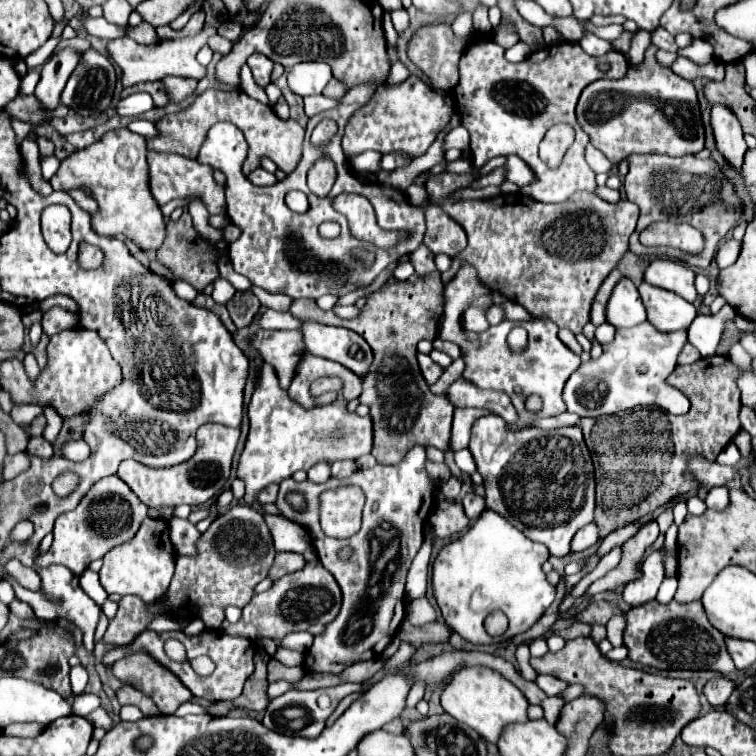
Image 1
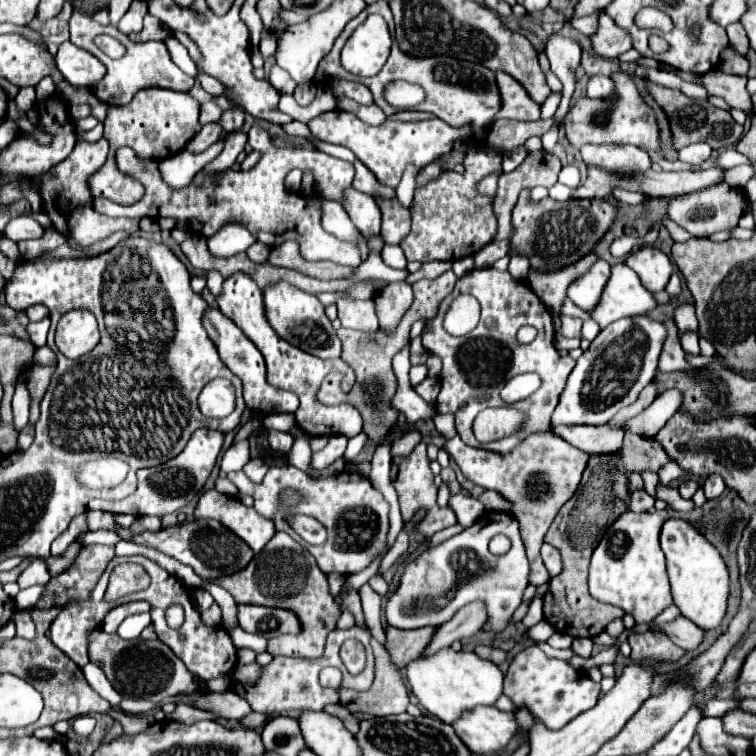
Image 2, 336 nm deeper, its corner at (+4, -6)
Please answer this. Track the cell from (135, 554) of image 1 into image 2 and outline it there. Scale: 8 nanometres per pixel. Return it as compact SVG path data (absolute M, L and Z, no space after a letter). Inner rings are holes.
M129 602L129 604L123 604L123 606L117 606L113 608L107 616L105 616L105 622L103 622L103 630L105 632L117 632L119 624L131 616L131 614L139 614L139 612L149 612L149 604L147 602Z

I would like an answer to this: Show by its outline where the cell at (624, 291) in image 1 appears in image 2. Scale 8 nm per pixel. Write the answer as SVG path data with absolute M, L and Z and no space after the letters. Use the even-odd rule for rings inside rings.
M597 260L591 270L587 270L587 274L583 274L583 278L577 278L569 288L567 288L567 296L583 310L591 310L597 302L599 296L607 284L611 266L605 260Z

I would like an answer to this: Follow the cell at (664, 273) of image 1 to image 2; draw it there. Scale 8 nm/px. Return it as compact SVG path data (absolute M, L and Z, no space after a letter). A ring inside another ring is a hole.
M643 246L635 252L631 252L627 256L625 264L637 272L637 276L641 278L643 286L649 292L665 290L665 286L673 274L673 264L671 264L669 256L663 254L655 246Z

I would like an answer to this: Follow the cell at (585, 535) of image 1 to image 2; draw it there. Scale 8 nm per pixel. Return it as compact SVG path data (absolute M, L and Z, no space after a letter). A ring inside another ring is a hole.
M543 544L541 558L543 558L543 564L545 564L549 576L557 576L561 572L561 556L559 556L557 548L553 548L551 544Z

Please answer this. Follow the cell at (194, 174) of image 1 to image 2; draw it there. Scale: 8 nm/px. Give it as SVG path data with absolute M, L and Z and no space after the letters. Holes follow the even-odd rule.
M227 224L217 236L207 240L209 252L219 258L229 258L229 256L241 254L255 242L257 242L255 236L237 224Z

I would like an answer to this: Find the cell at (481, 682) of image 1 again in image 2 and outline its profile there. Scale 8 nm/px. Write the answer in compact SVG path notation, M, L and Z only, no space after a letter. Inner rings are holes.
M443 648L443 650L437 650L435 654L419 656L417 660L407 664L407 678L409 678L409 684L411 684L413 694L417 696L419 704L429 714L437 716L439 720L443 720L447 724L451 724L455 718L459 718L463 710L471 710L471 708L475 708L479 704L493 706L495 700L503 694L503 672L499 670L499 666L489 662L489 660L479 658L475 652L465 652L465 650L455 652L453 648Z

